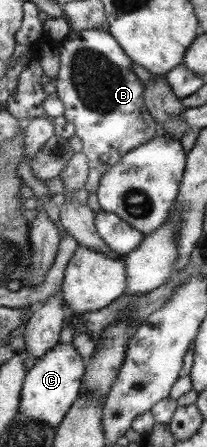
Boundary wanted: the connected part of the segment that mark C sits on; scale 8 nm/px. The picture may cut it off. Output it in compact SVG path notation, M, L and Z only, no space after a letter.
M73 343L57 344L45 355L38 357L26 373L20 393L18 413L42 421L49 427L59 427L72 405L81 396L81 386L87 367Z

